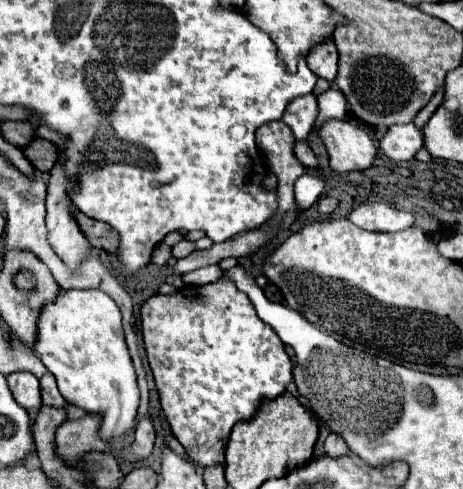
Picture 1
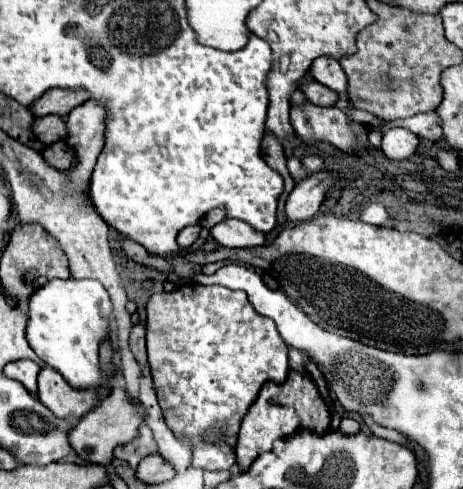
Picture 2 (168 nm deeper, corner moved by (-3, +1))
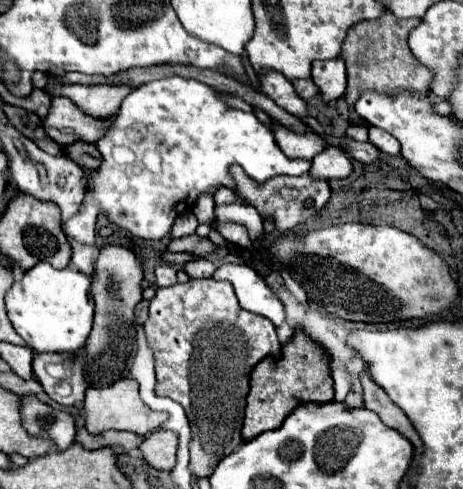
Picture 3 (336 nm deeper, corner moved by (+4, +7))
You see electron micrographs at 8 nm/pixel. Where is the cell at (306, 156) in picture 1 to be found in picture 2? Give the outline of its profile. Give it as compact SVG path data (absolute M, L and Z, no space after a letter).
M296 105L290 109L290 123L306 143L328 141L344 153L356 151L356 135L348 125L346 113L338 107Z

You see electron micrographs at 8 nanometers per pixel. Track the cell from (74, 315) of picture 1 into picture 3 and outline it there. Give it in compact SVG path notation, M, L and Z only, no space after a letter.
M39 263L25 271L19 283L5 297L9 319L15 331L35 353L69 353L83 349L93 325L91 279L75 269L53 269L49 263Z

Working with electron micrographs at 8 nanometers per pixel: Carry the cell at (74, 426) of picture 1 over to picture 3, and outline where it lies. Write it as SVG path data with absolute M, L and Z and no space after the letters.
M121 379L109 387L93 387L89 389L87 397L85 397L85 407L83 407L83 427L91 433L91 435L99 435L103 431L109 429L117 429L117 431L133 431L137 435L147 435L149 431L157 429L163 421L165 421L165 413L157 413L151 411L147 405L143 405L141 397L139 397L139 385L133 379Z

